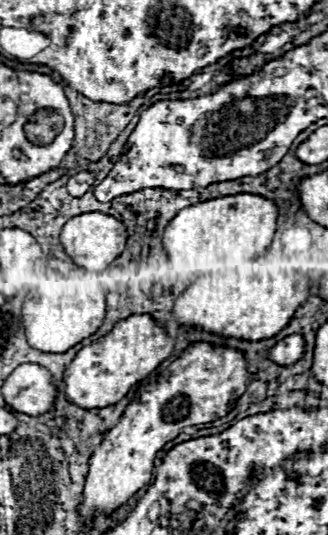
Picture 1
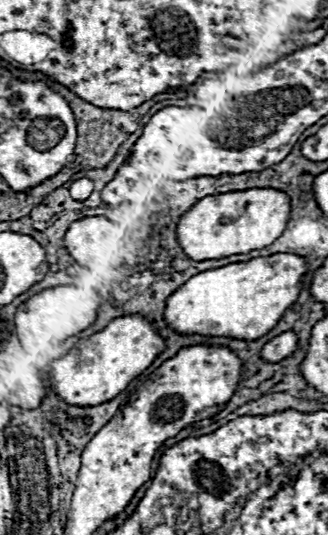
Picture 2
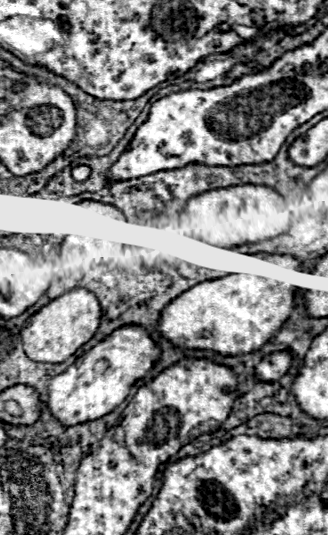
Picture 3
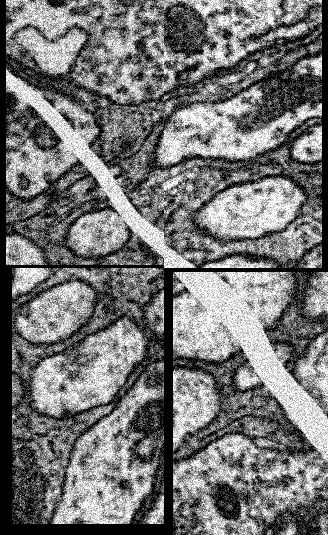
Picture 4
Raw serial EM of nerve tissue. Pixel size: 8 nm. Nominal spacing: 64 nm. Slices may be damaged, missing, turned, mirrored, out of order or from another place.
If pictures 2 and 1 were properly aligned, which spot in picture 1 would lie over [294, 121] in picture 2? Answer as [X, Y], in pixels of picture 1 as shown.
[286, 127]

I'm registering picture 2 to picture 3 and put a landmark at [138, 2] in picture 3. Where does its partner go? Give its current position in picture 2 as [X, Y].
[140, 14]

